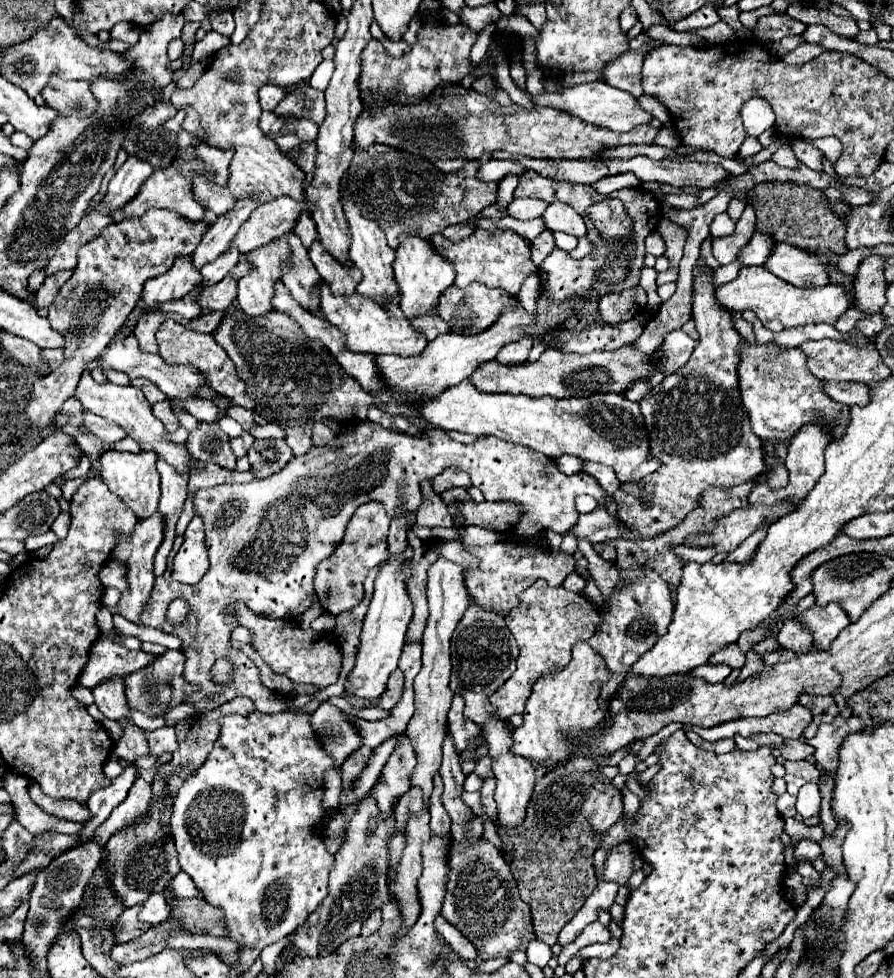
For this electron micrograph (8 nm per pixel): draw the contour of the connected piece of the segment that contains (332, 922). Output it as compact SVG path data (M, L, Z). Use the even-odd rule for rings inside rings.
M366 796L352 820L348 822L346 840L336 852L334 866L330 870L330 892L322 900L322 904L310 914L306 924L296 930L292 940L294 946L300 948L300 956L326 956L334 952L342 942L360 934L362 922L370 916L370 912L382 908L390 900L388 892L388 870L390 870L390 850L388 838L396 830L394 814L380 818L380 808L374 796ZM370 820L378 820L376 828L370 828Z

